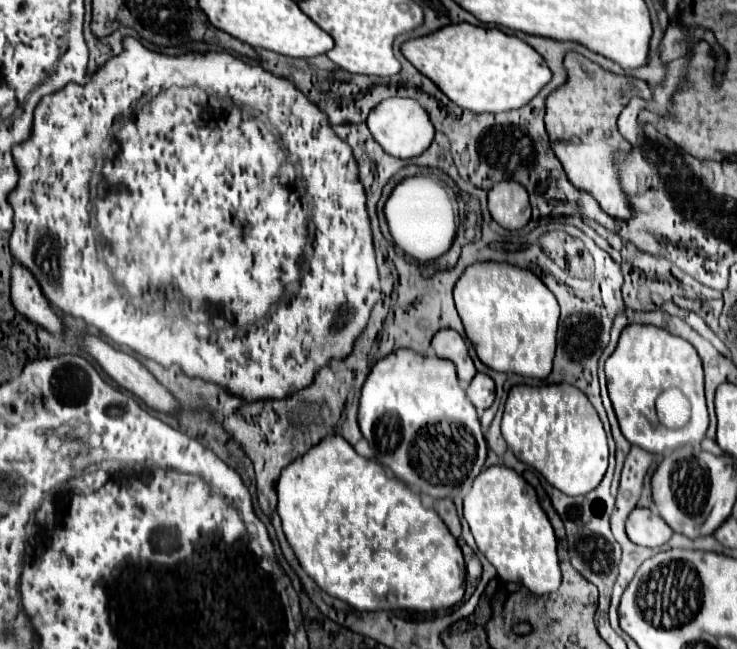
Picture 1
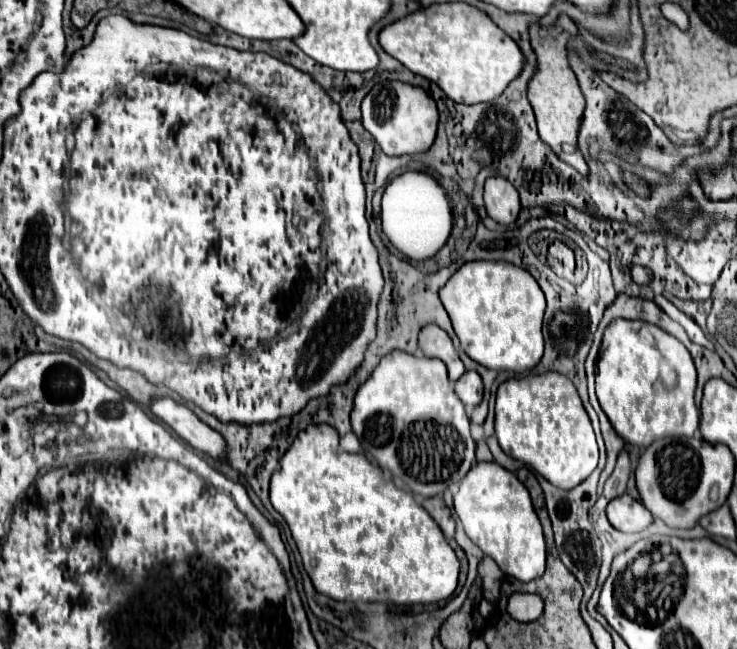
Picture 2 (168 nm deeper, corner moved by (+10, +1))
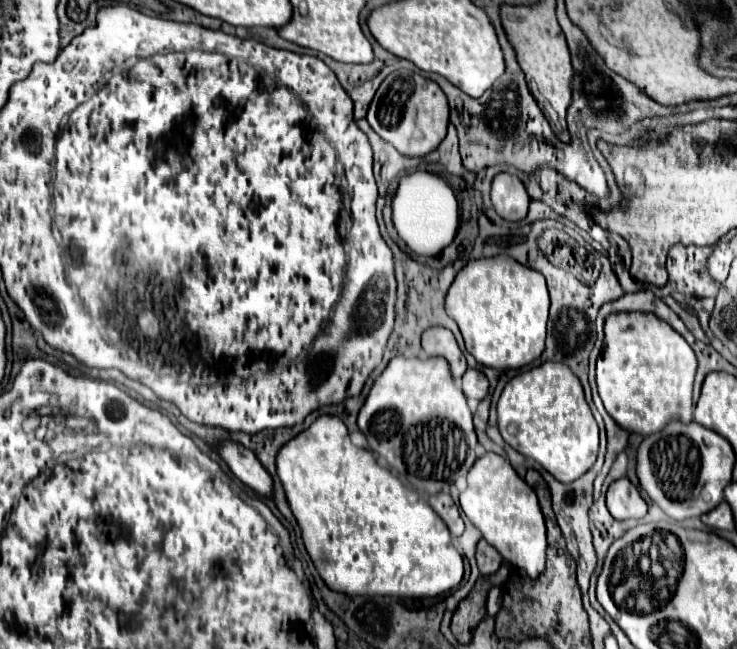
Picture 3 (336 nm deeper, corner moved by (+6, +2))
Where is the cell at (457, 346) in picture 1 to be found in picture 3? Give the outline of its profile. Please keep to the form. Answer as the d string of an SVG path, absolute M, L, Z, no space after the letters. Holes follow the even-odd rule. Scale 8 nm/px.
M437 326L425 330L421 336L421 346L427 356L443 356L451 366L451 374L453 374L455 382L461 380L461 376L467 370L467 362L465 362L463 352L459 350L451 330L437 328Z

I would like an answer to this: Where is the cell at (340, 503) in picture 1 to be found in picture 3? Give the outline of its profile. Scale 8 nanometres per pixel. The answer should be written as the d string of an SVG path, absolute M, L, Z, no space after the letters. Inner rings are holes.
M319 416L307 430L303 430L301 434L297 434L293 440L289 440L277 454L277 476L283 484L285 496L287 496L287 504L293 512L293 516L297 518L297 524L301 528L301 536L303 536L303 544L319 572L319 576L325 580L325 584L333 590L333 592L343 592L347 596L399 596L399 598L435 598L439 594L445 594L453 588L457 588L463 580L463 558L461 554L453 548L451 544L451 536L449 530L445 528L445 522L433 512L433 508L429 508L429 504L419 496L417 490L407 488L401 484L401 480L397 476L393 476L387 468L379 466L377 460L373 458L373 454L365 448L357 448L351 444L347 428L341 420L337 420L337 416Z

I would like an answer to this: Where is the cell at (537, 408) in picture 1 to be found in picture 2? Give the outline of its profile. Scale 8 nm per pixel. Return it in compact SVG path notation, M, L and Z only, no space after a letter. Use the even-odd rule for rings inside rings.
M545 371L525 379L509 379L497 389L495 435L501 449L533 467L551 485L573 489L597 467L599 449L589 415L575 385L561 373Z

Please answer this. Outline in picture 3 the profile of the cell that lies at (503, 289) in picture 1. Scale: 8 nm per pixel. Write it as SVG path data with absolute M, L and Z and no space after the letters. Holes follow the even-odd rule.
M509 256L469 260L451 284L445 308L465 336L467 352L483 366L517 370L537 360L545 348L549 314L545 278Z

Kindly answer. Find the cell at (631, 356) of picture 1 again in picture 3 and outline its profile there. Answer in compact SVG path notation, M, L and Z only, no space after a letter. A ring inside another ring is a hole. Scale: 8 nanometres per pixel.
M617 312L605 320L605 348L601 360L597 362L597 388L605 410L621 428L641 436L651 436L673 420L689 424L693 420L691 392L695 370L697 358L691 346L683 340L681 334L677 334L667 322L659 320L655 314Z

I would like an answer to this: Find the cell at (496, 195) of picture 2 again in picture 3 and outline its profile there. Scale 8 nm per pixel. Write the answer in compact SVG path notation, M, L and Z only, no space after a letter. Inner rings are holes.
M501 172L493 178L491 202L493 202L495 212L501 218L517 222L527 216L527 208L529 208L531 198L525 192L525 186L517 176Z

